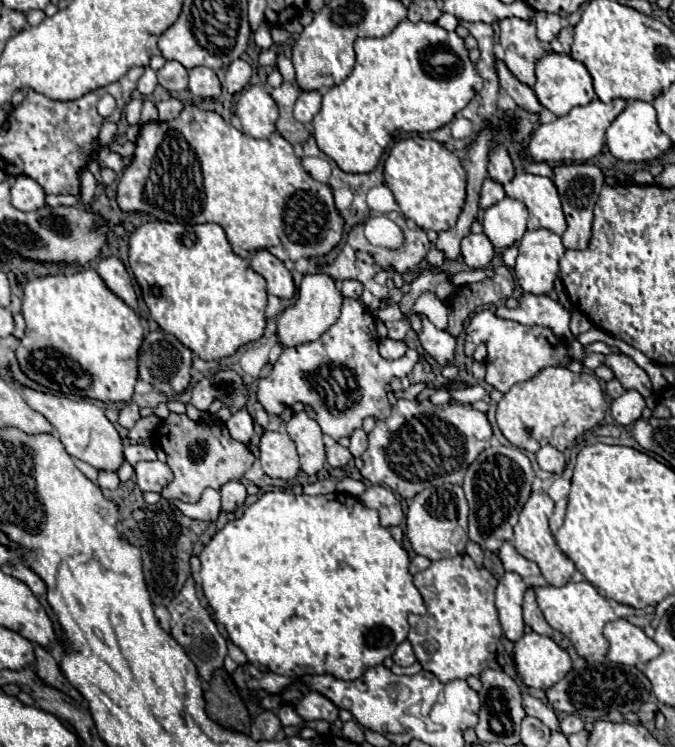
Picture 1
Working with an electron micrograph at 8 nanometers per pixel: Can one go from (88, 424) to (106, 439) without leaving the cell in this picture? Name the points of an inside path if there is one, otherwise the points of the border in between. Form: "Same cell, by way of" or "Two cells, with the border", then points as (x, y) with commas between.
Same cell, by way of (101, 428)

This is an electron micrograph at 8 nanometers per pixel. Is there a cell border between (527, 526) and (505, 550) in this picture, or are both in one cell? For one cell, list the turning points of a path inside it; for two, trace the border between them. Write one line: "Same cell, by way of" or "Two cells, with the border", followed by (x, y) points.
Two cells, with the border (511, 542), (522, 557), (538, 565), (540, 574)

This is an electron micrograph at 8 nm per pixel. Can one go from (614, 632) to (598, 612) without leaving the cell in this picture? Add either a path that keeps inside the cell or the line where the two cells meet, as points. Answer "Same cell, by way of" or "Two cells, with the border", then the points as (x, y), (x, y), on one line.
Two cells, with the border (606, 657), (608, 654), (609, 643), (603, 634), (604, 627), (609, 622), (619, 619)

